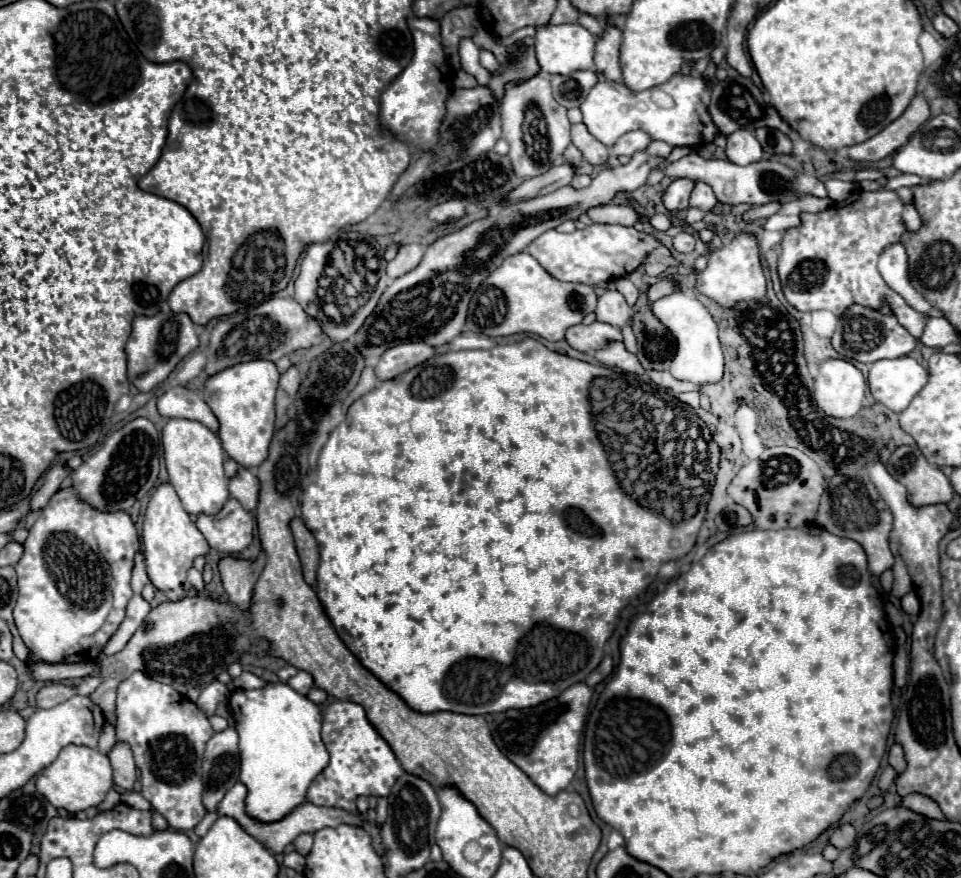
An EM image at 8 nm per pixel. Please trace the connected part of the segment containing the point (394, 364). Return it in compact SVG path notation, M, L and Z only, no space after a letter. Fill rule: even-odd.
M410 341L410 343L402 343L396 347L390 347L378 361L376 365L376 375L380 381L386 379L394 379L400 373L428 361L430 357L434 357L434 347L426 345L424 341Z

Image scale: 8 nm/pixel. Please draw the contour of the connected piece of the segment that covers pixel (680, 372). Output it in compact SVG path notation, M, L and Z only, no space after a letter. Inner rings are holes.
M678 289L650 303L650 307L652 313L672 331L672 335L678 341L678 351L670 365L670 373L676 379L686 379L696 385L720 381L724 369L724 357L718 341L718 325L708 313L708 309L702 305L702 301L690 289Z

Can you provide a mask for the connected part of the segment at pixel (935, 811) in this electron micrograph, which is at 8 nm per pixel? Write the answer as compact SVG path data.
M906 795L902 799L902 807L914 811L914 813L922 813L924 817L930 817L930 819L938 819L938 821L944 821L944 815L942 811L938 809L938 805L928 799L928 797L922 797L922 795Z

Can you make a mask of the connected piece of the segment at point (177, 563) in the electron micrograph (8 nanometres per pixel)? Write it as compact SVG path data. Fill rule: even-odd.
M158 485L148 509L144 513L144 527L142 527L142 541L144 541L144 555L146 555L146 569L152 585L160 591L170 591L180 587L186 581L186 573L192 567L198 555L206 555L208 543L204 535L196 529L188 513L184 511L176 491L170 485Z

